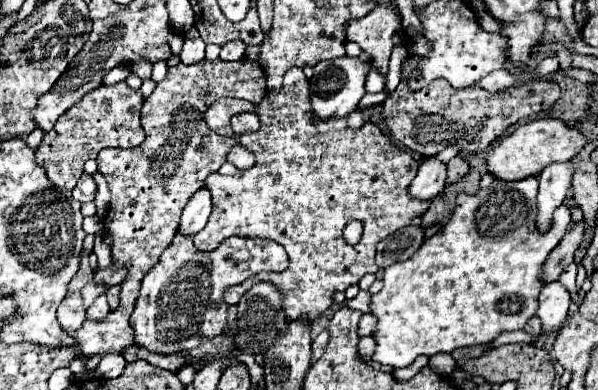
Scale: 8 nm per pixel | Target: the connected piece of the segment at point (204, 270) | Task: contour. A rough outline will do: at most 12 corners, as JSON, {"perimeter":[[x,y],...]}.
{"perimeter":[[176,234],[142,280],[134,344],[176,354],[212,340],[224,290],[282,272],[270,240],[202,254]]}

